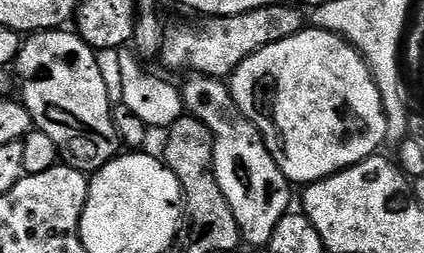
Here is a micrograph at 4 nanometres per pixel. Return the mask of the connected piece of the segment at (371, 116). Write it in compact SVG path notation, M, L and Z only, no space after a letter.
M311 25L285 41L277 41L273 45L263 47L245 61L241 61L241 65L235 70L234 75L230 76L229 86L233 101L239 106L241 113L245 113L245 117L249 117L249 121L253 121L253 125L261 133L261 137L269 149L273 161L277 161L281 173L285 173L285 177L293 185L299 185L299 183L303 183L302 185L319 183L322 179L328 179L331 175L344 171L346 167L356 167L364 159L372 158L378 152L375 150L381 145L384 146L389 124L387 122L387 111L383 108L379 87L375 84L375 79L371 75L371 70L363 55L349 44L346 39L335 35L333 32L320 30L316 26Z

